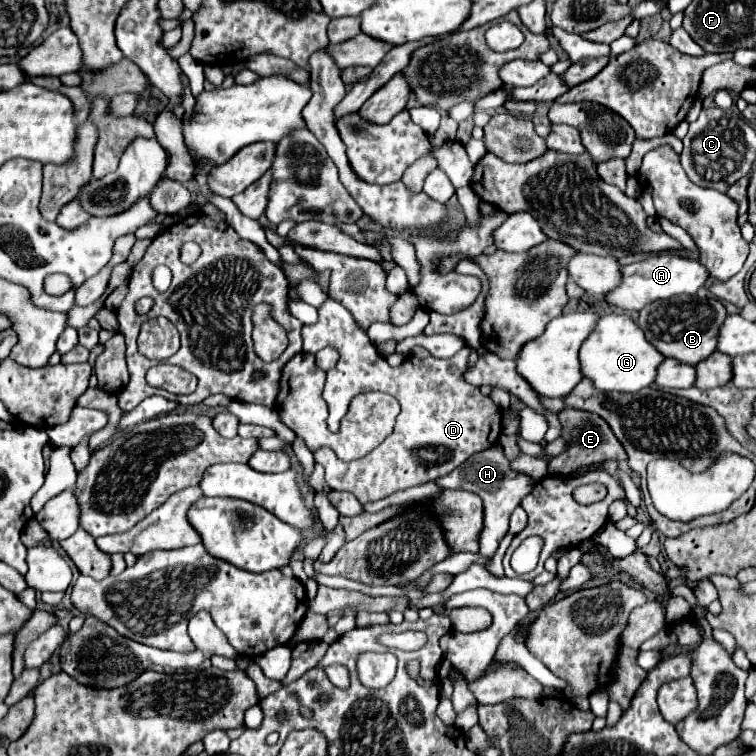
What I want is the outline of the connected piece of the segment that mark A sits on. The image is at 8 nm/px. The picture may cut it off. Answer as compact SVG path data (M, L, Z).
M654 253L640 263L622 267L622 285L606 295L606 301L628 311L640 311L644 305L668 299L674 295L696 295L696 291L708 281L708 269L700 261L680 257L674 253Z

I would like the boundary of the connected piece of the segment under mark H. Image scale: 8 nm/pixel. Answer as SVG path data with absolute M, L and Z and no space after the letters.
M492 445L490 449L472 455L468 461L464 461L464 465L460 465L460 469L454 469L452 473L436 479L436 485L440 485L440 489L472 491L482 497L482 501L484 501L484 529L480 533L480 555L486 557L486 565L488 565L492 561L502 537L508 533L510 513L532 491L534 481L524 473L512 471L508 467L508 461L502 455L502 447Z

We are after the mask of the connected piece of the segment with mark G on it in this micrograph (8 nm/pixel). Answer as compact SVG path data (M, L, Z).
M604 315L600 317L592 335L584 341L580 361L584 375L590 377L603 393L636 393L654 383L656 369L660 361L664 361L664 355L646 341L642 329L628 315Z

